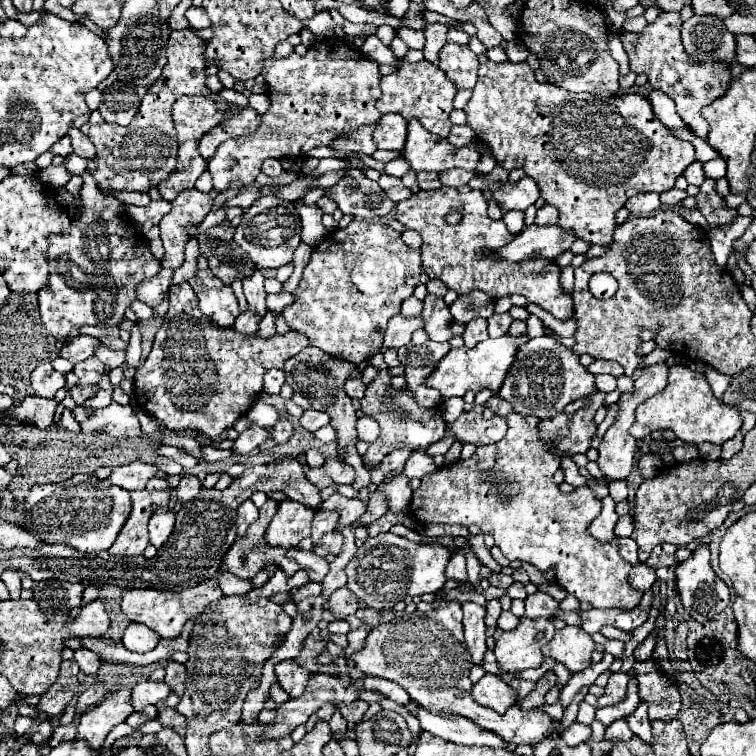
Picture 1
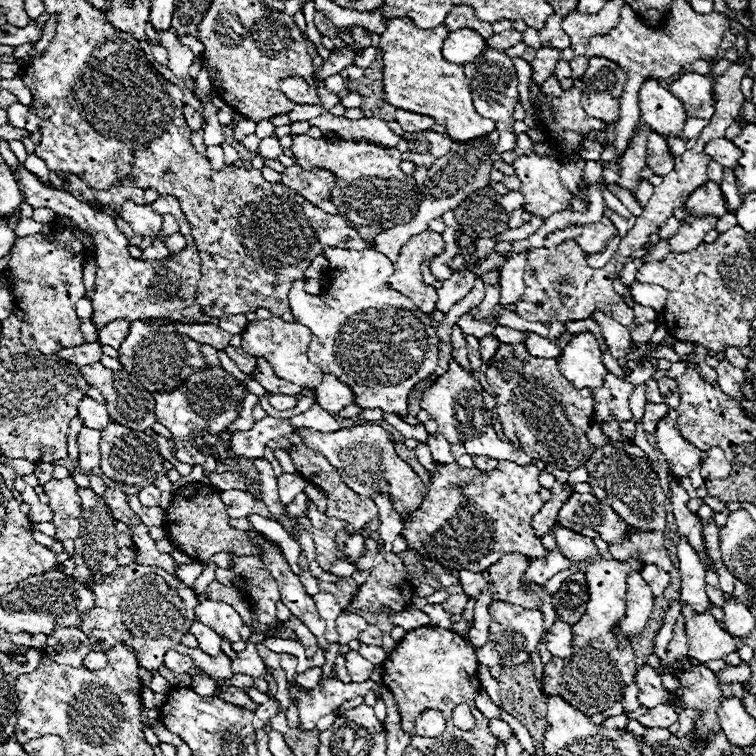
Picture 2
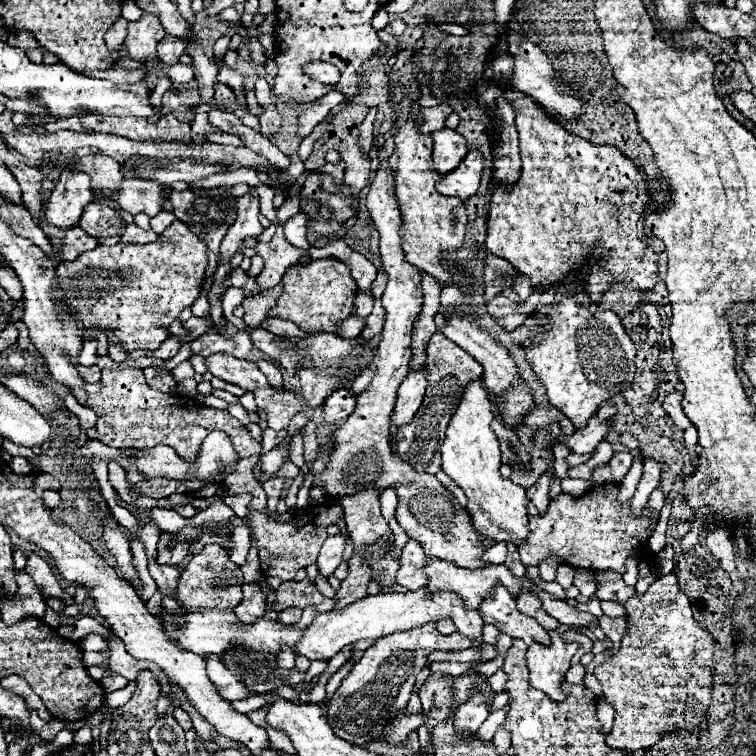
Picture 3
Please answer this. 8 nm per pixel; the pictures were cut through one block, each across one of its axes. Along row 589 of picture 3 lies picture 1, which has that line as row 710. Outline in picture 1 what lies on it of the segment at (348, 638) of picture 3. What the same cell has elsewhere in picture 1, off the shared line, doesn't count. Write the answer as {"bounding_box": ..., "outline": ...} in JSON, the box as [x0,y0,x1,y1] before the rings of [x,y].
{"bounding_box":[418,710,506,748],"outline":[[[420,710],[418,712],[418,720],[420,720],[420,728],[444,738],[448,742],[456,742],[456,744],[464,744],[464,746],[498,746],[498,748],[506,748],[504,738],[476,726],[472,720],[456,716],[456,714],[432,714],[428,710]]]}

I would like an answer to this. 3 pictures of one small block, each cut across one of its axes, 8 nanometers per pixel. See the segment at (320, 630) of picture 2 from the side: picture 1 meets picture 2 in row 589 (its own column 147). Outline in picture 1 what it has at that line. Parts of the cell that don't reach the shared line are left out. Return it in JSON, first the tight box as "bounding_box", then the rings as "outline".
{"bounding_box":[136,268,174,306],"outline":[[[162,268],[156,276],[152,276],[150,280],[144,280],[140,282],[140,286],[136,286],[136,294],[138,294],[138,300],[148,304],[148,306],[158,306],[168,288],[170,288],[170,282],[172,282],[172,274],[174,270],[172,268]]]}

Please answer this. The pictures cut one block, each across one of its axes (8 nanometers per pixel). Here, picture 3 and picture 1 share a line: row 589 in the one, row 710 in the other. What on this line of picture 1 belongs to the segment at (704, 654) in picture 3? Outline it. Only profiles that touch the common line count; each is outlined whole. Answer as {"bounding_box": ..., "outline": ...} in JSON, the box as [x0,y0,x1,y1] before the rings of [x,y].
{"bounding_box":[634,658,680,720],"outline":[[[654,658],[638,662],[634,670],[638,672],[640,698],[648,702],[650,720],[674,720],[680,710],[678,688],[660,672]]]}

